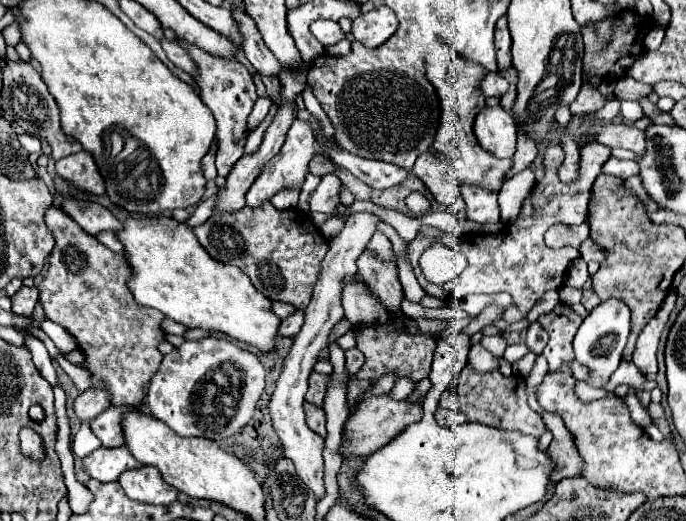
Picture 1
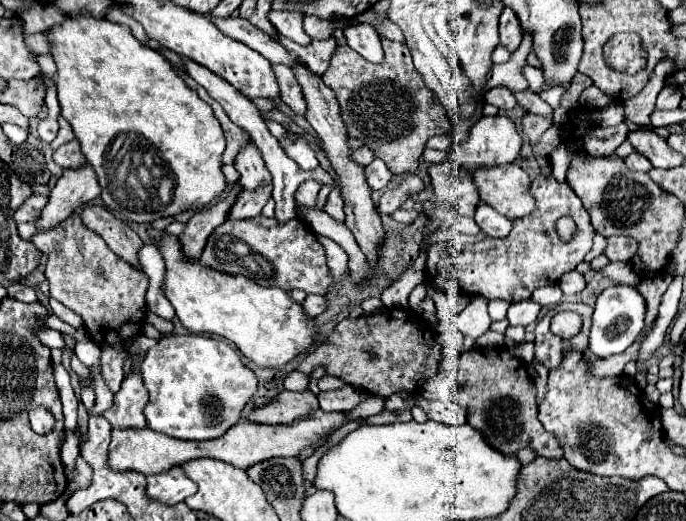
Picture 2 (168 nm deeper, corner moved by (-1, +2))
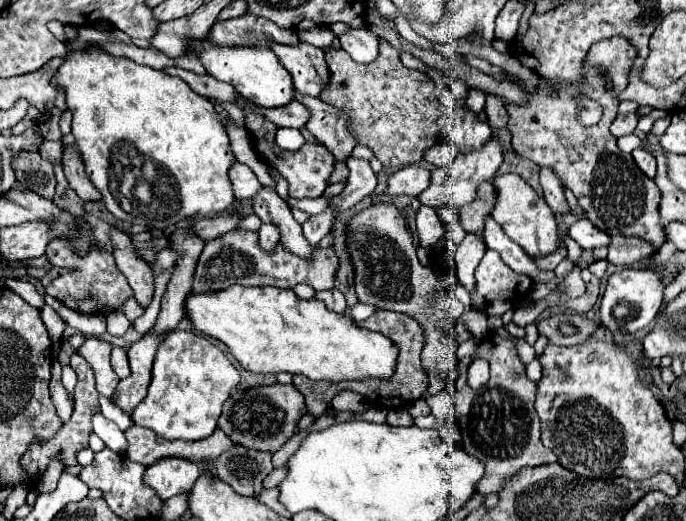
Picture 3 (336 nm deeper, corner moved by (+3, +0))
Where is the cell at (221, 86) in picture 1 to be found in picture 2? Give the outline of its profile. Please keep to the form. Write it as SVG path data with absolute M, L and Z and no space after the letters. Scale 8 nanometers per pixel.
M247 144L241 150L241 154L235 158L235 166L241 172L241 180L239 180L241 190L257 190L261 186L271 184L271 174L267 172L263 158L259 156L253 144Z

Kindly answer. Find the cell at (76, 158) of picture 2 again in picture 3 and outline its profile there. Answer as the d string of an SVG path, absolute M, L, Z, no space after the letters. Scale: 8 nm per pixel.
M63 146L63 158L61 158L61 166L65 172L65 178L69 180L71 188L77 192L77 196L81 200L99 200L99 192L95 190L95 186L91 184L91 180L85 174L85 166L83 160L79 156L79 152L73 146Z

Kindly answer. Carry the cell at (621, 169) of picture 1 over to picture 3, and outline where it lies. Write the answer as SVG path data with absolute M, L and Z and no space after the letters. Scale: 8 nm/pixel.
M637 148L637 150L633 150L633 158L635 158L635 164L639 166L639 170L643 174L647 174L649 178L655 178L655 158L653 158L653 154Z

